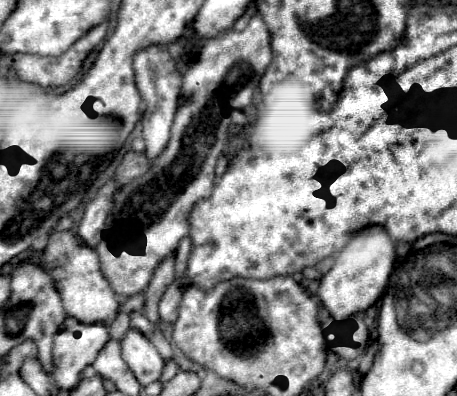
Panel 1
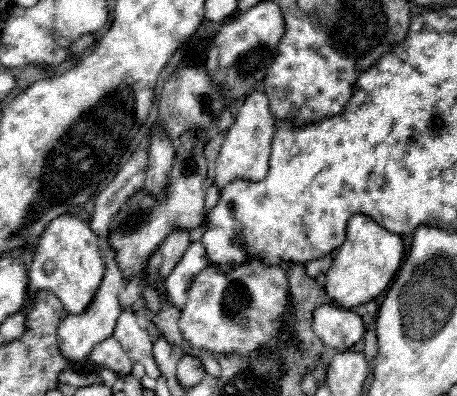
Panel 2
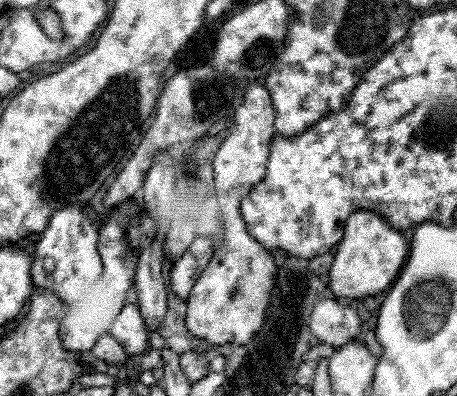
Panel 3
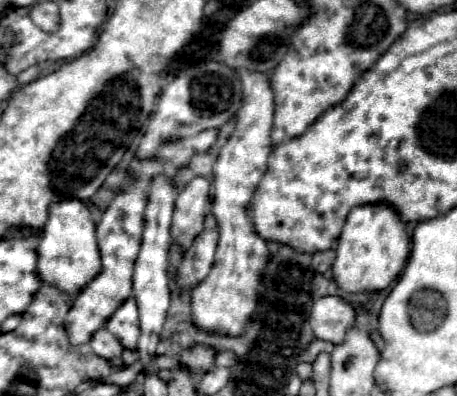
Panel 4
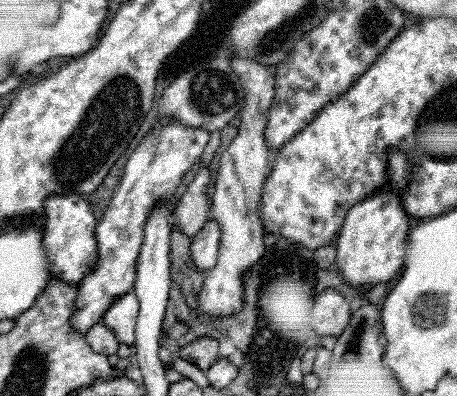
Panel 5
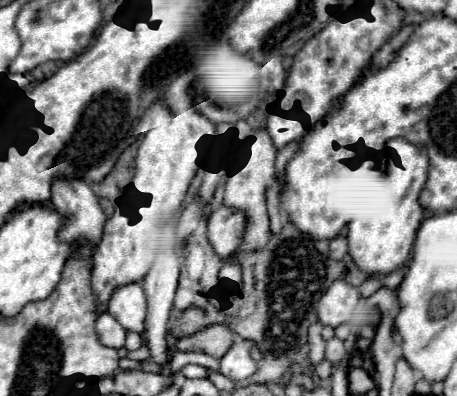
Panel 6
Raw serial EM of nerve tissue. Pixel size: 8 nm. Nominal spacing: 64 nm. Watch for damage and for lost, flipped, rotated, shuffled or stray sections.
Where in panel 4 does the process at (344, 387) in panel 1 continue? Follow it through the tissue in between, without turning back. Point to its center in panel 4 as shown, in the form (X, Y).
(352, 381)

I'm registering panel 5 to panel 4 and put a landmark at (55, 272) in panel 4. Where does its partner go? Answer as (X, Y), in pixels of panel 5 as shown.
(55, 272)

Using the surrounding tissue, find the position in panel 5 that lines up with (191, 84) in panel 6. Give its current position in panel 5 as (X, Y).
(201, 79)

